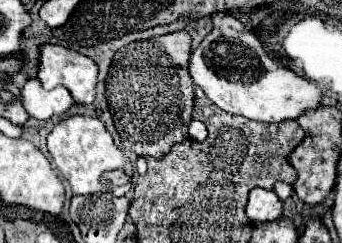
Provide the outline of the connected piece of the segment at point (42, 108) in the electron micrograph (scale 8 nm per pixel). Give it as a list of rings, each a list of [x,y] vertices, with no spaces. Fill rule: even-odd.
[[[30,77],[22,87],[22,103],[30,117],[46,121],[52,115],[66,113],[74,105],[74,99],[66,87],[54,87],[46,91],[36,77]]]

